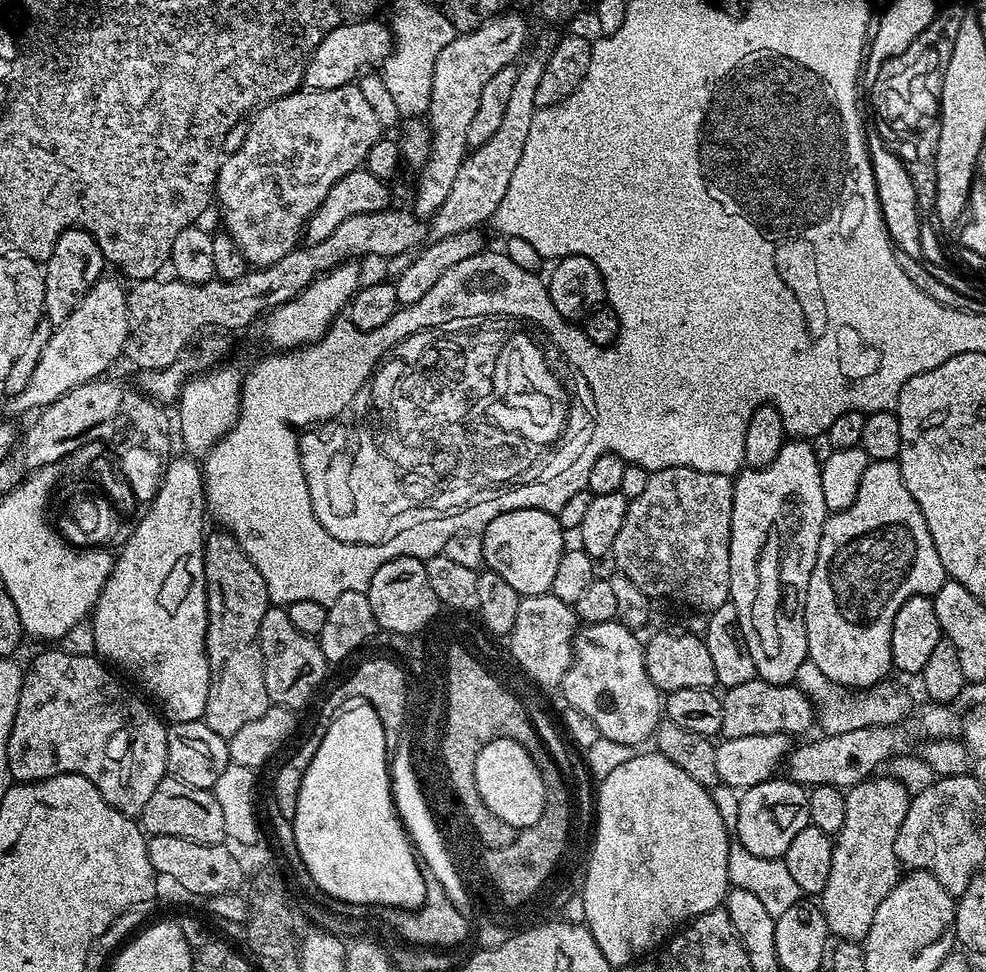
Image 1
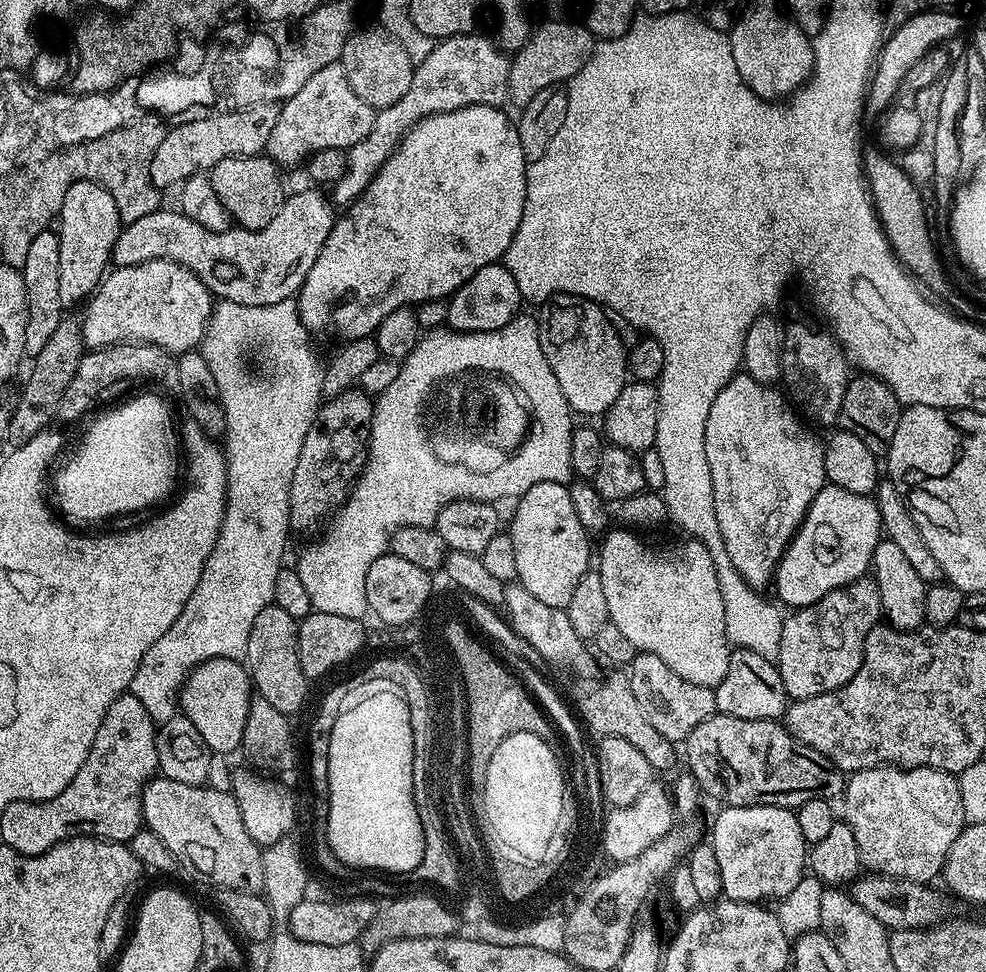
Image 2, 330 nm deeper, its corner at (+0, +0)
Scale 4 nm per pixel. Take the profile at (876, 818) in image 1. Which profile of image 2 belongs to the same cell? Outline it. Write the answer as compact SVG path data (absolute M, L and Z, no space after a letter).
M881 766L851 773L842 803L843 819L858 841L861 865L869 873L915 883L928 884L943 873L950 846L965 825L958 779L937 768Z

